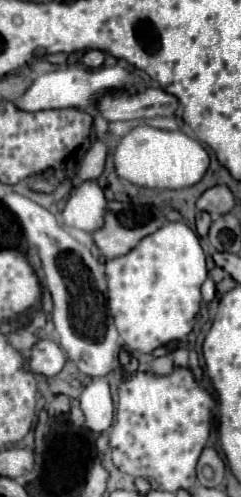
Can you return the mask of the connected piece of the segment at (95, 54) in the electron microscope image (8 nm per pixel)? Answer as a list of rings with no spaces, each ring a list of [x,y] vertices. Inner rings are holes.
[[[88,50],[82,57],[82,62],[85,67],[101,67],[103,65],[105,55],[99,50]]]

